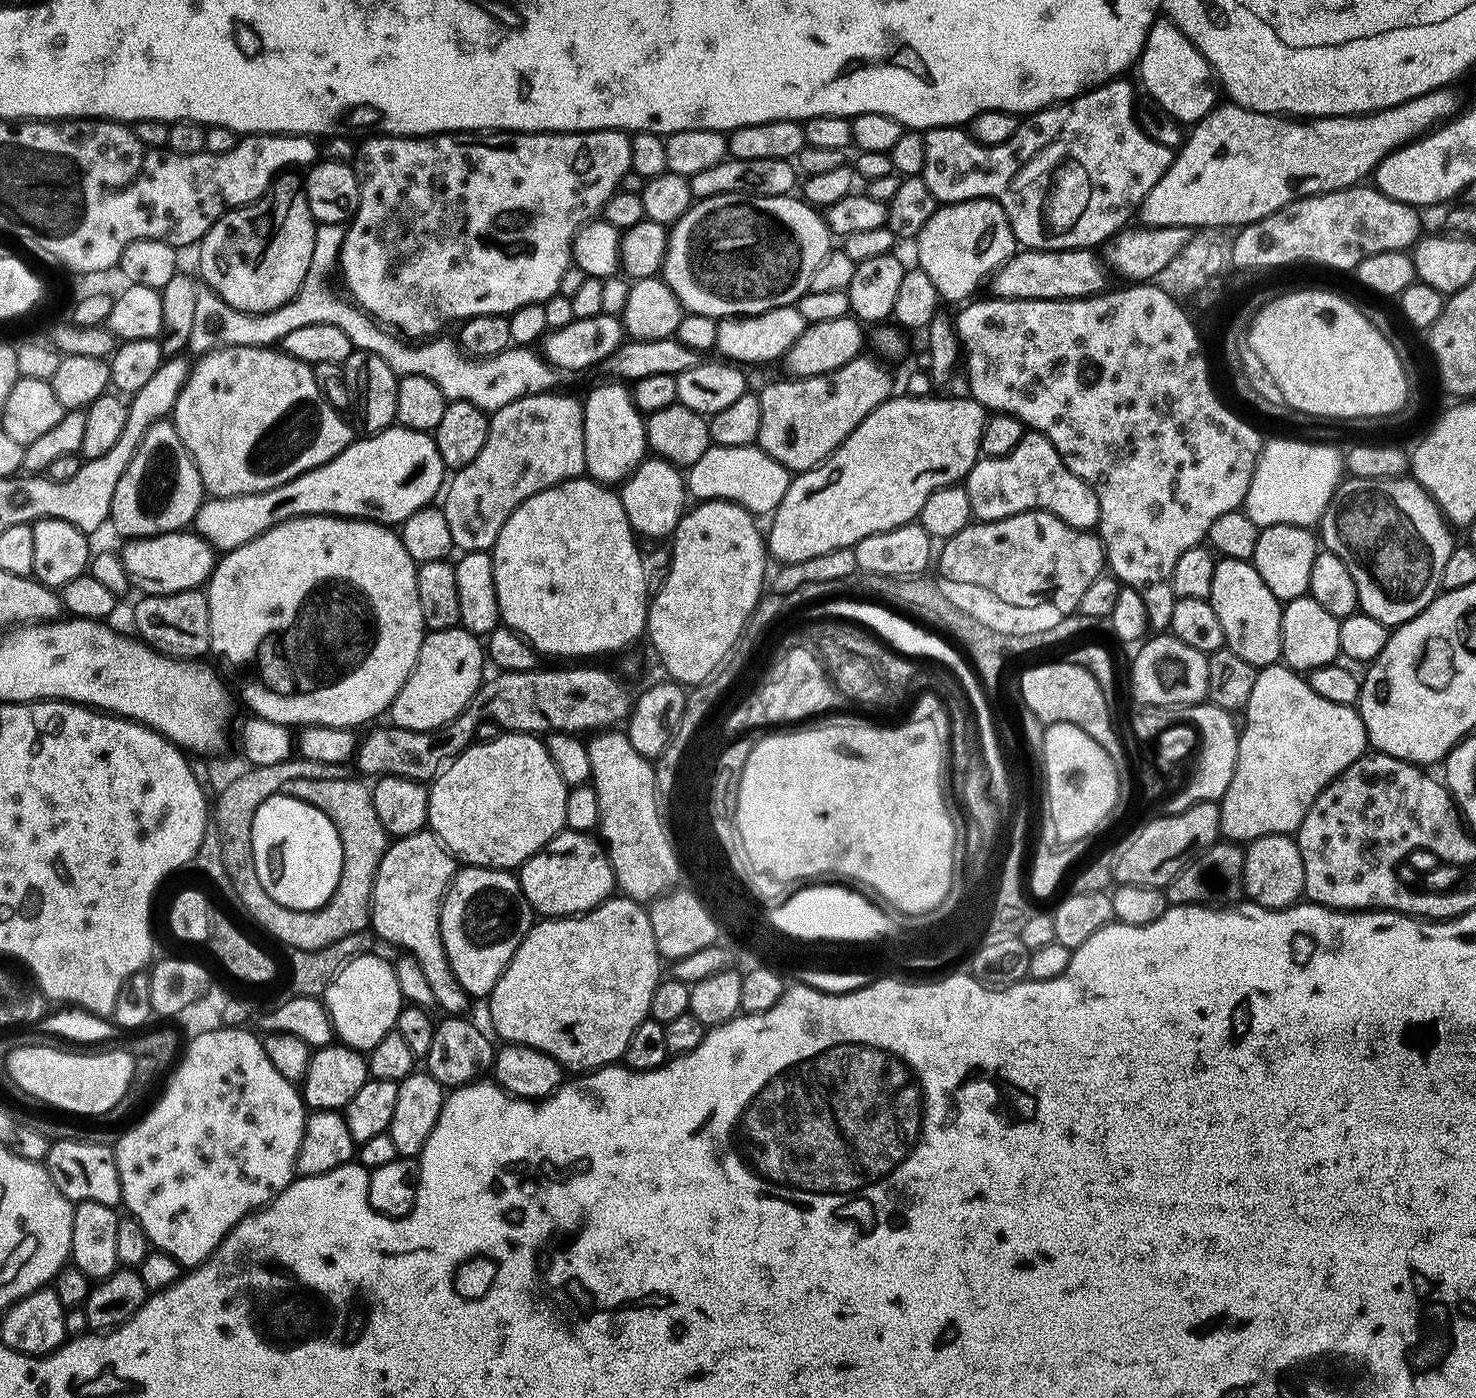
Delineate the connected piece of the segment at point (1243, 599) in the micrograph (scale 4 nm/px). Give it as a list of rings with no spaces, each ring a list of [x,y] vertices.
[[[1221,559],[1216,566],[1210,602],[1214,606],[1214,614],[1218,614],[1222,622],[1224,642],[1231,652],[1250,662],[1250,666],[1257,670],[1281,663],[1284,655],[1282,618],[1285,605],[1270,594],[1270,586],[1262,582],[1262,574],[1258,574],[1255,563]]]

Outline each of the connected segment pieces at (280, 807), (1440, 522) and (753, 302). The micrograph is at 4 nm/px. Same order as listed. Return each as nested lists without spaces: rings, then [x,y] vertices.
[[[279,794],[262,804],[254,820],[254,859],[262,886],[266,886],[266,894],[270,894],[276,904],[295,912],[313,912],[326,906],[340,885],[343,872],[342,838],[334,822],[330,822],[328,815],[319,806],[307,804],[297,796]]]
[[[1348,478],[1341,483],[1339,490],[1330,502],[1328,512],[1322,521],[1322,544],[1342,562],[1351,565],[1352,548],[1368,563],[1372,576],[1376,579],[1377,592],[1360,593],[1360,608],[1363,615],[1382,622],[1389,630],[1401,628],[1406,622],[1418,618],[1441,595],[1444,587],[1446,562],[1458,547],[1458,540],[1452,537],[1453,525],[1444,511],[1434,502],[1434,498],[1415,478],[1399,480],[1357,480]]]
[[[722,194],[718,198],[695,201],[691,210],[671,225],[662,279],[670,286],[685,313],[709,316],[717,322],[761,316],[770,310],[799,305],[801,298],[812,291],[818,266],[822,266],[834,251],[832,243],[834,237],[827,219],[803,198]]]

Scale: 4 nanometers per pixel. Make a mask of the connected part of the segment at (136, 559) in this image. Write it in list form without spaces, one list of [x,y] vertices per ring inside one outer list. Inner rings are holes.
[[[192,530],[171,532],[145,540],[130,540],[123,546],[122,559],[133,589],[145,597],[178,595],[203,589],[211,580],[218,563],[216,549]]]

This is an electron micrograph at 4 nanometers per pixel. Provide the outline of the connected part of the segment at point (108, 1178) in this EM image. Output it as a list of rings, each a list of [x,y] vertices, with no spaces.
[[[56,1140],[46,1161],[54,1186],[73,1206],[98,1202],[98,1206],[119,1209],[124,1202],[122,1178],[118,1172],[115,1151],[104,1144],[83,1144],[80,1140]]]

